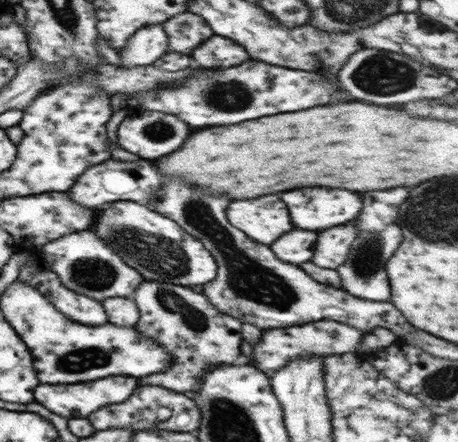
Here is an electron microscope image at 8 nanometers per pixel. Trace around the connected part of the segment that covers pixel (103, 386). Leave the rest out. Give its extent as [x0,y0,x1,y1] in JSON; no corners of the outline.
[34,376,137,418]

